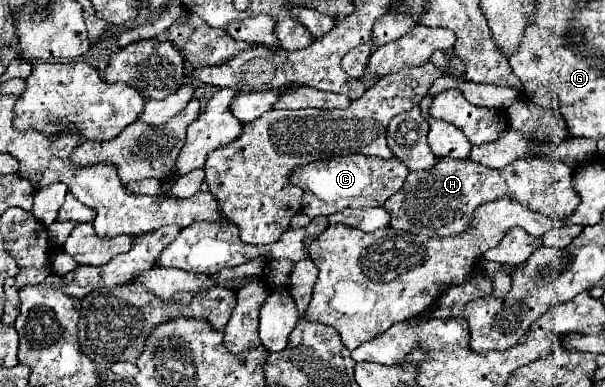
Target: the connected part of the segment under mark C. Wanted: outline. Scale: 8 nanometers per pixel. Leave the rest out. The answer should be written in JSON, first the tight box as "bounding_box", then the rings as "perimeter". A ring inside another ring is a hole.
{"bounding_box":[291,153,409,219],"perimeter":[[[353,153],[301,165],[295,169],[295,173],[291,173],[291,181],[303,189],[301,211],[313,219],[319,215],[337,213],[345,207],[381,207],[393,193],[403,187],[407,175],[409,169],[397,157],[381,159]]]}

